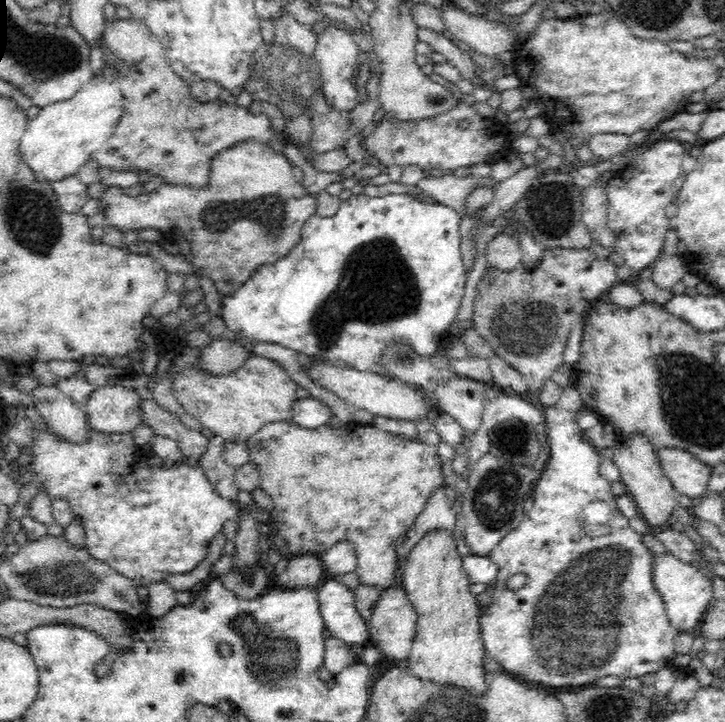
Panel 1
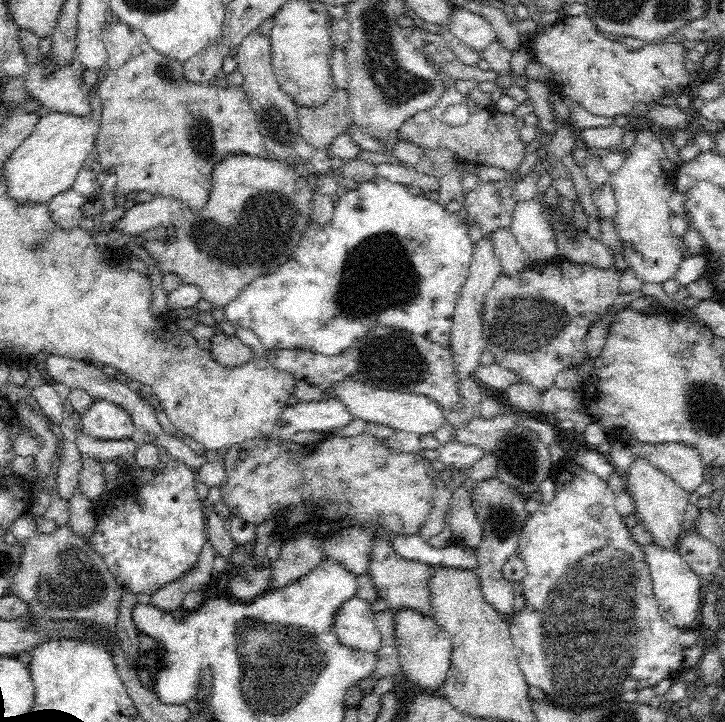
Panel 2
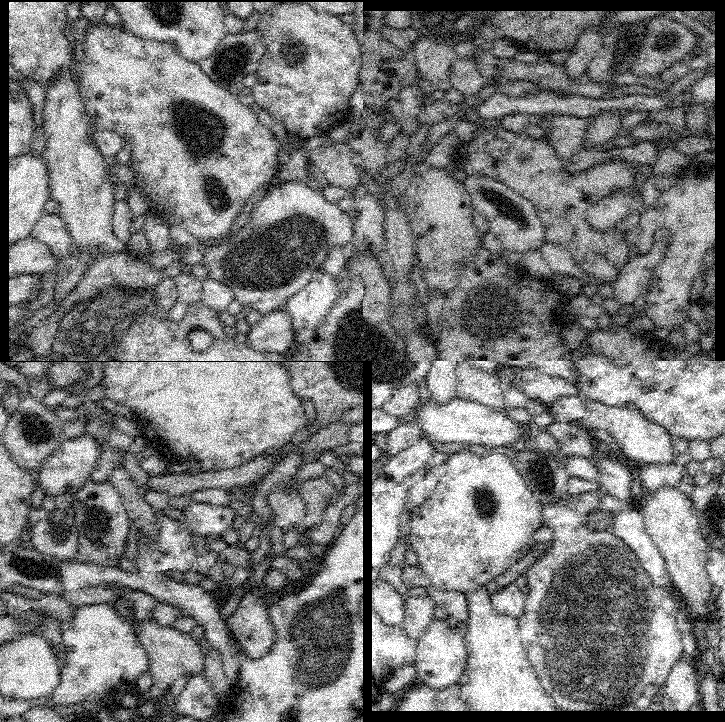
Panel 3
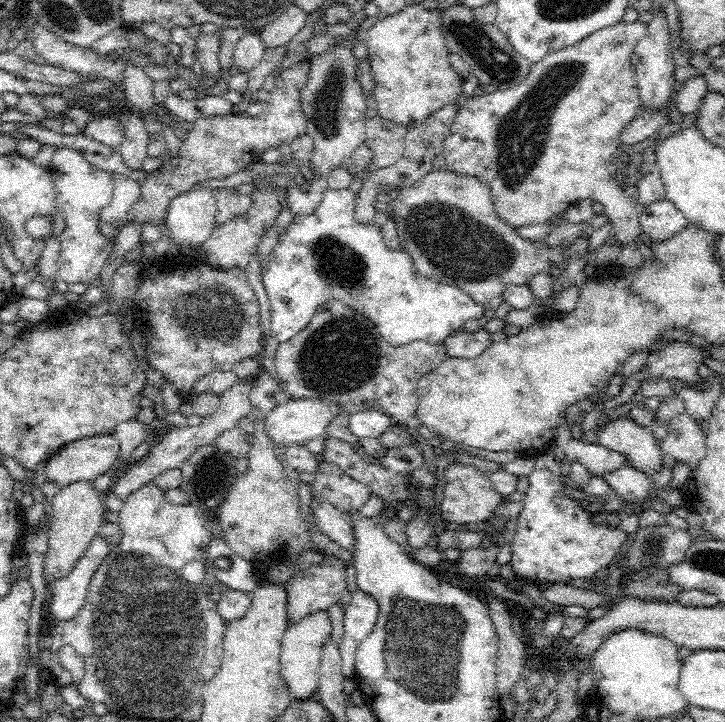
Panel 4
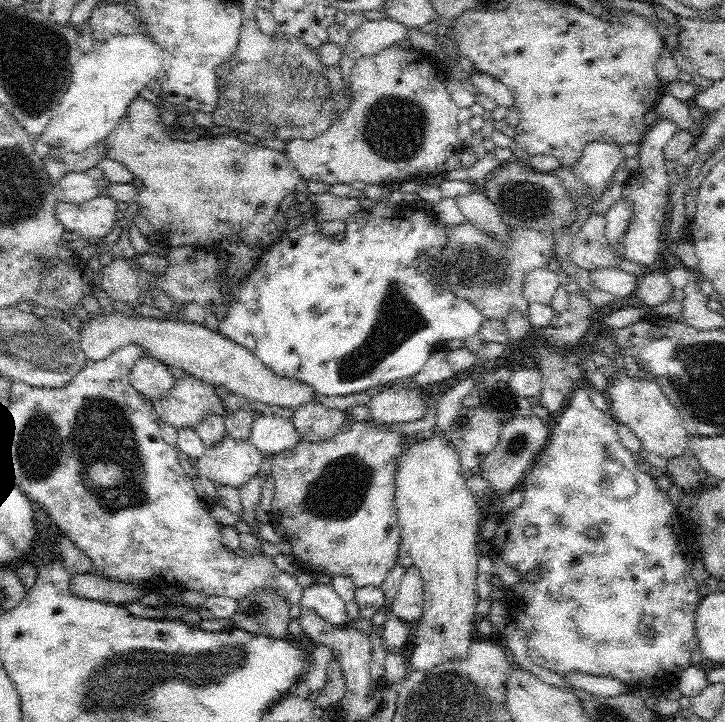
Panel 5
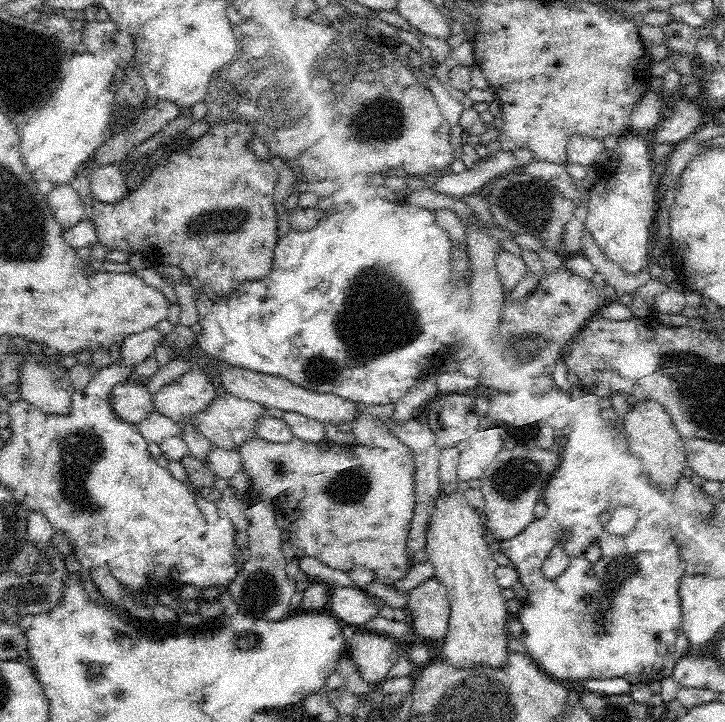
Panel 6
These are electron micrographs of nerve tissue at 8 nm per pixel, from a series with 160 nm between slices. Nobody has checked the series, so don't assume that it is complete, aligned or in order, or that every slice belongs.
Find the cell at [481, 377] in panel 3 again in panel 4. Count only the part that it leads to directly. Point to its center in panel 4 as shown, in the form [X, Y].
[173, 449]

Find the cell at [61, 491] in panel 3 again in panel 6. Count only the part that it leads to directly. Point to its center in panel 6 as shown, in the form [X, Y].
[131, 401]

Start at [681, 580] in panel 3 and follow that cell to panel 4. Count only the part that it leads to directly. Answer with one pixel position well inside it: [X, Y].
[77, 510]

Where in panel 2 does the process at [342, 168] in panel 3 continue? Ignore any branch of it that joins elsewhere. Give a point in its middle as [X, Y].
[318, 127]

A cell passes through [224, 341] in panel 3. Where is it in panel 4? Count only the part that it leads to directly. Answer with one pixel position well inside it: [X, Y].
[513, 397]

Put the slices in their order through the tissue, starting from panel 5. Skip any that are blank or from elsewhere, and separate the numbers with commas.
5, 6, 1, 2, 4, 3

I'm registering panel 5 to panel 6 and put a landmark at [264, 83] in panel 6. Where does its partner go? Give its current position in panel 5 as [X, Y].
[282, 89]

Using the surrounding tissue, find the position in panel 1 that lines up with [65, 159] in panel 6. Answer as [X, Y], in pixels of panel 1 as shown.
[84, 144]

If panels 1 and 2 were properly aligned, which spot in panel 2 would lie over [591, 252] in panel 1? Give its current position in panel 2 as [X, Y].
[607, 262]

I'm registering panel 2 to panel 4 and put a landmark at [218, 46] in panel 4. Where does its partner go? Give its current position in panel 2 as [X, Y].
[506, 41]

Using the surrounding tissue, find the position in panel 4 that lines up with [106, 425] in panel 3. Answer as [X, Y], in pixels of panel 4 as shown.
[609, 421]

